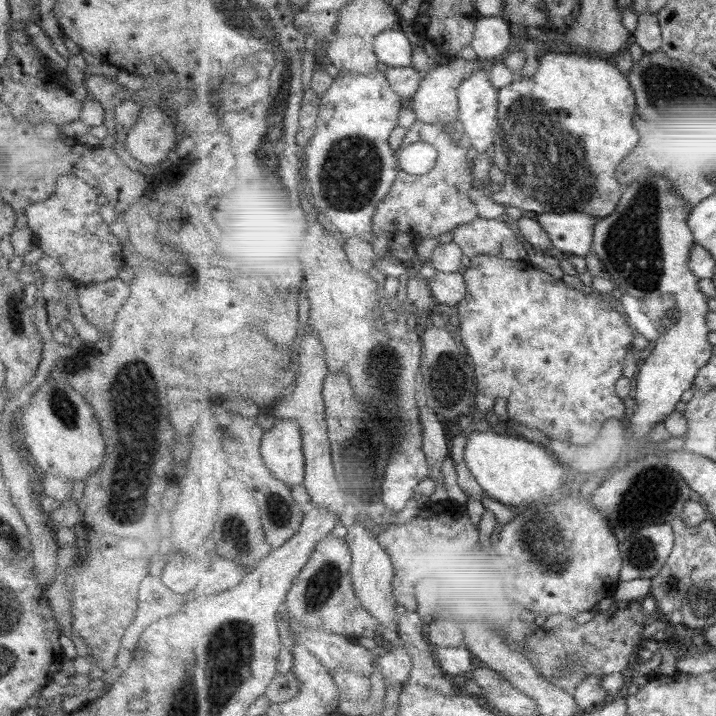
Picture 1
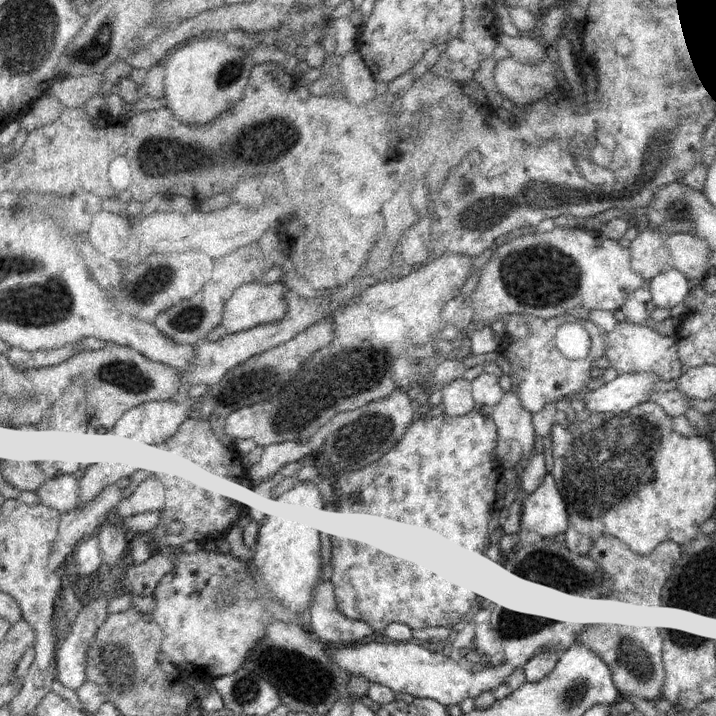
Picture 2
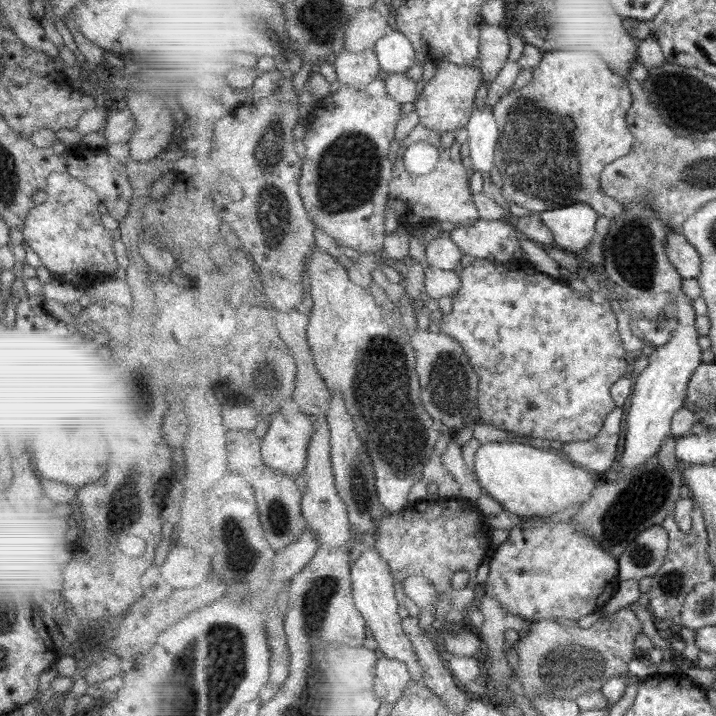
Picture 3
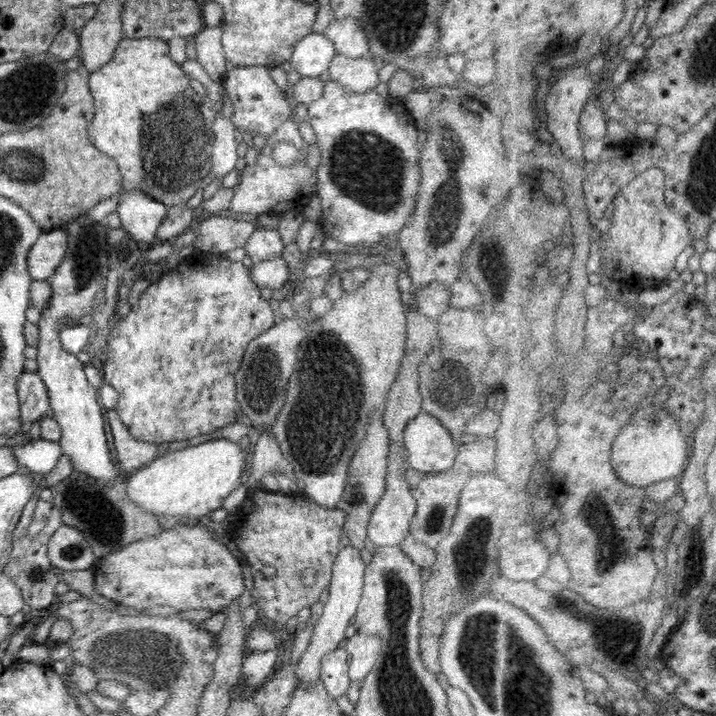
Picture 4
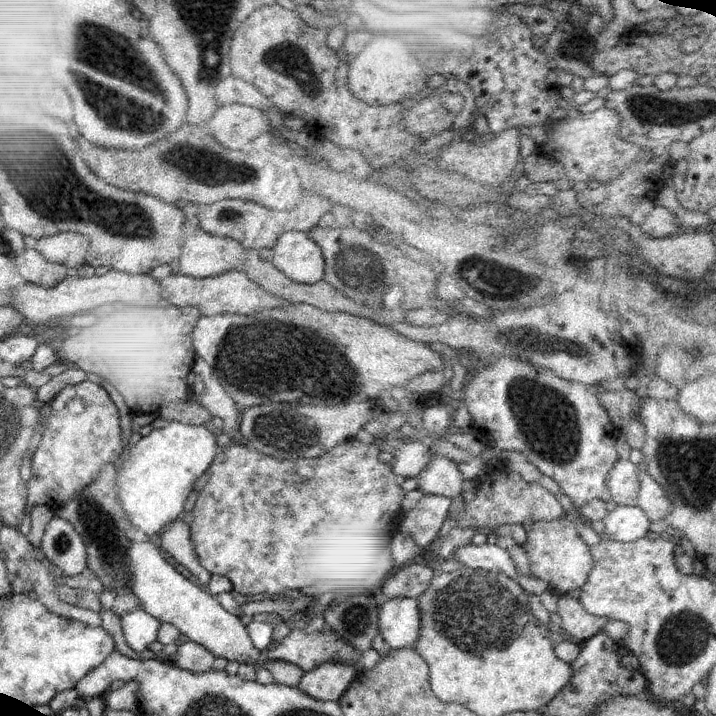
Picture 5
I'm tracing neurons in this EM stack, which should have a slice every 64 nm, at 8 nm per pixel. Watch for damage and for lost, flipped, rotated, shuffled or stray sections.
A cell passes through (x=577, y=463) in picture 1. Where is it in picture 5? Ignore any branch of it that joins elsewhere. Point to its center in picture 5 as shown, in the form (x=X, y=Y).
(x=175, y=540)

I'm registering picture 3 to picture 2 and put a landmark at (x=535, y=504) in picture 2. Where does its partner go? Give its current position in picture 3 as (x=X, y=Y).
(x=563, y=237)

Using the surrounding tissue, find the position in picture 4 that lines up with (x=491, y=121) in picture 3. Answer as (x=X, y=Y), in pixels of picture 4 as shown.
(x=216, y=117)

